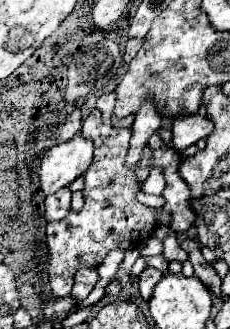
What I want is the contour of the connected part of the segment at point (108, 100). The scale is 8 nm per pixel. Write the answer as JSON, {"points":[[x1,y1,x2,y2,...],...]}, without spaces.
{"points":[[107,92,97,100,97,108,101,110,103,118,111,118,113,114,113,106,115,106,115,92]]}

